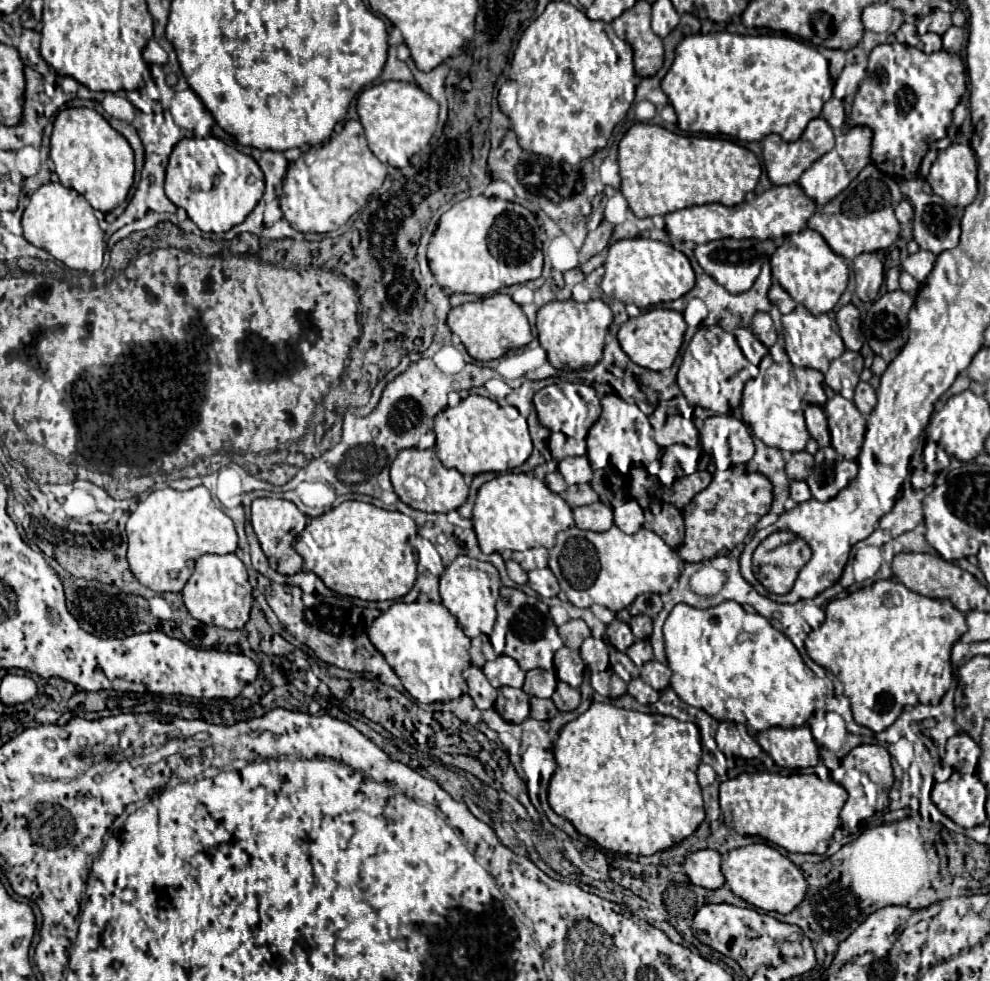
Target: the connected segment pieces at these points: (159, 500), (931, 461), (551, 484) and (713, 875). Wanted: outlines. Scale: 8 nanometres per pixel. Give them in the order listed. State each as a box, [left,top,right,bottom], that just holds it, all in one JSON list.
[[127,486,237,592],[923,440,950,474],[545,472,567,494],[683,850,725,890]]

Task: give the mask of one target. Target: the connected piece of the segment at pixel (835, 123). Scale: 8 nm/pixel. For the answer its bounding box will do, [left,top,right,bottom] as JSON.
[821,98,845,128]

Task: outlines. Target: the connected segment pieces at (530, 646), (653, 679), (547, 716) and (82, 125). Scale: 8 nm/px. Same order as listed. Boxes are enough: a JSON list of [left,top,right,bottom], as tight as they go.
[[489,586,563,672],[641,662,671,690],[529,697,559,720],[51,108,133,212]]

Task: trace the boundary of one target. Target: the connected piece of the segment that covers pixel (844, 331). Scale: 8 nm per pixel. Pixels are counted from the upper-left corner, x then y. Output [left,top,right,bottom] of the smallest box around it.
[837,304,863,352]

